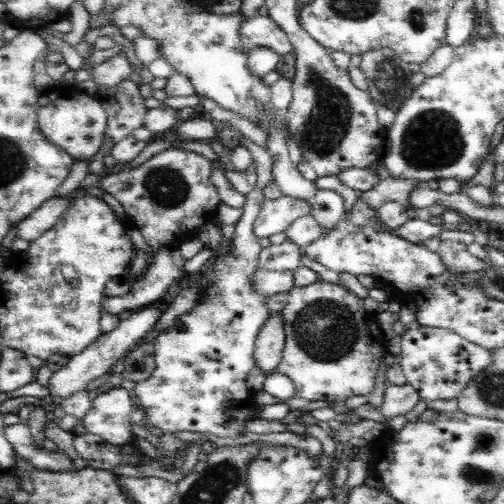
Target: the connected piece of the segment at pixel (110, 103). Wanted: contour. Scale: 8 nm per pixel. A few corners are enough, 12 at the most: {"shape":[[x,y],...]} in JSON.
{"shape":[[127,79],[95,92],[108,113],[104,144],[89,160],[88,174],[134,129],[147,108],[139,86]]}

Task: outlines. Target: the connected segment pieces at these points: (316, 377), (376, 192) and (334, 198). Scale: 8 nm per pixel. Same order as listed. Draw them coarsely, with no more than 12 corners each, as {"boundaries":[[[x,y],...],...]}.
{"boundaries":[[[338,283],[289,290],[295,396],[370,395],[388,340]],[[379,180],[358,198],[370,210],[386,202],[408,206],[418,180]],[[317,189],[312,216],[324,230],[334,230],[344,197],[336,190]]]}

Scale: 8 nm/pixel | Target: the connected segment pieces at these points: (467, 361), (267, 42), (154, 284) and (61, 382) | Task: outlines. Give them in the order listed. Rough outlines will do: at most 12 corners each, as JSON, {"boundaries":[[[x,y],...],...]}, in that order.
{"boundaries":[[[417,325],[400,367],[426,405],[456,398],[493,350]],[[260,14],[240,26],[240,47],[269,46],[280,55],[293,52],[282,27]],[[160,247],[152,267],[103,312],[146,308],[164,296],[183,269],[178,248]],[[162,313],[119,320],[72,354],[48,380],[48,396],[87,390],[150,333]]]}

